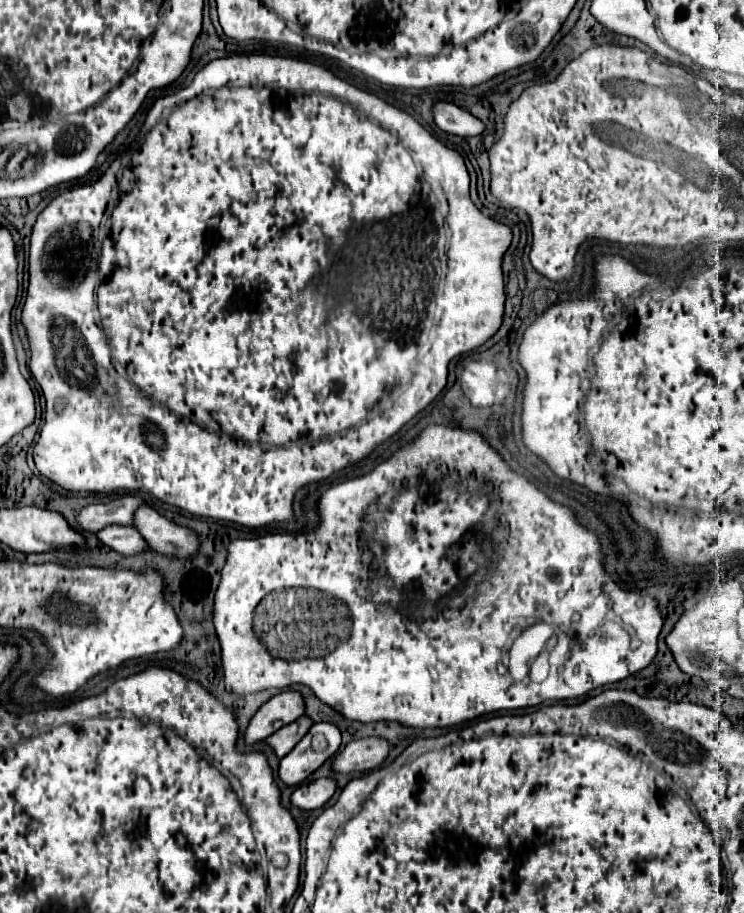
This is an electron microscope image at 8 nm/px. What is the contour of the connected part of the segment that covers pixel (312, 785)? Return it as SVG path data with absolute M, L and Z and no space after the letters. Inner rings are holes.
M320 778L320 780L304 782L292 792L290 804L300 808L300 810L322 808L330 800L334 790L336 790L336 784L332 778Z

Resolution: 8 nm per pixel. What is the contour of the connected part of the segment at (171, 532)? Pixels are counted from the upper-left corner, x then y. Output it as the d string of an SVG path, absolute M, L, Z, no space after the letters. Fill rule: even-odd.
M140 506L134 512L134 528L152 550L174 554L176 558L184 558L186 554L194 554L194 550L198 550L198 538L194 538L190 528L166 520L148 506Z

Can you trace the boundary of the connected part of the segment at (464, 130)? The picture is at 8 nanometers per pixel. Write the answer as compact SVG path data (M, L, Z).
M436 102L432 106L432 116L438 128L448 134L468 138L468 136L478 136L484 130L484 124L476 116L472 116L470 112L462 110L452 102Z

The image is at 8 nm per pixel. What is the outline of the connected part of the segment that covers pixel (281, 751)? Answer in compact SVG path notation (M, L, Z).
M300 716L296 722L286 724L286 728L280 728L270 738L266 738L266 746L270 746L278 758L284 758L300 742L300 738L304 738L310 726L312 726L310 718Z

